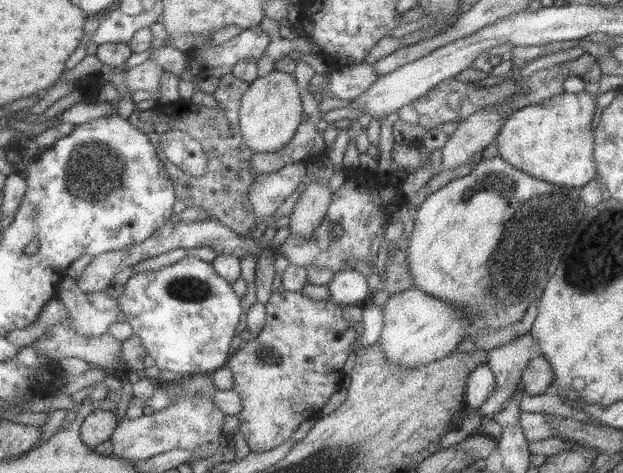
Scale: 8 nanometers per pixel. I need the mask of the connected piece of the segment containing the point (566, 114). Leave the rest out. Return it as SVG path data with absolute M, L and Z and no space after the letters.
M584 90L563 92L509 113L499 129L499 156L509 165L535 179L567 188L583 188L594 179L593 114L597 109L596 94Z

